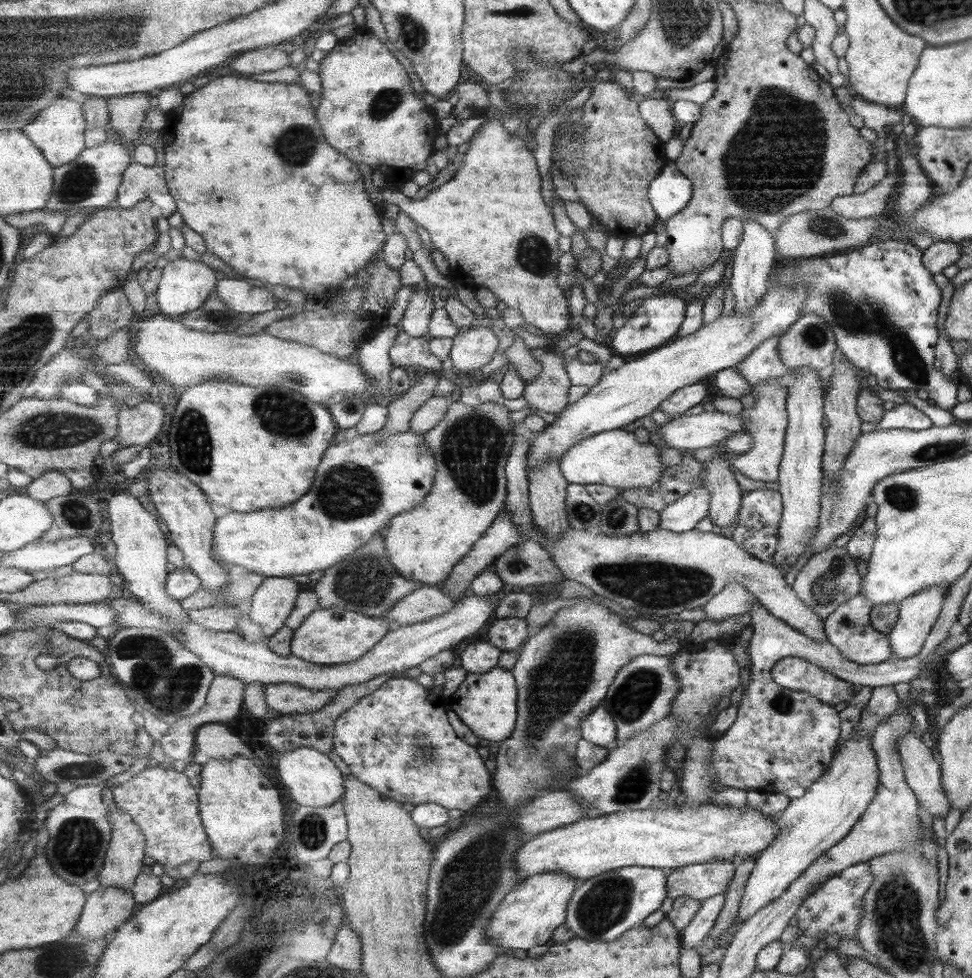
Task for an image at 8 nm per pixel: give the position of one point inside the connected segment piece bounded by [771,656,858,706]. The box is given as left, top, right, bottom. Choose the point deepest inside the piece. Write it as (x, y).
(792, 673)

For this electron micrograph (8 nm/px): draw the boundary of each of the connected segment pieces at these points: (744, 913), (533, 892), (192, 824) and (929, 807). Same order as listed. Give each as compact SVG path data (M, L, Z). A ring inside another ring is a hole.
M854 731L850 738L835 750L829 770L810 785L806 794L794 798L788 803L788 807L777 815L780 834L769 848L765 848L757 855L754 865L748 872L749 878L745 884L738 915L732 925L724 930L724 934L716 938L714 949L728 944L726 938L730 934L736 934L742 920L752 918L757 910L786 893L790 884L800 878L818 856L824 854L850 832L870 806L870 802L876 796L880 778L872 734L873 732L868 731Z
M562 871L538 874L518 884L496 910L493 922L488 926L488 935L496 945L529 951L536 946L552 944L556 930L565 925L570 914L570 903L578 893L581 881Z
M158 765L156 767L146 767L137 775L134 775L128 782L114 785L114 796L118 806L130 814L134 818L134 822L140 826L140 830L146 834L148 838L147 855L154 858L159 865L164 867L165 872L176 880L187 878L190 880L194 875L200 872L202 862L214 860L216 850L210 842L208 830L204 826L204 820L201 812L201 795L200 790L196 790L190 782L190 778L184 772L168 769Z
M908 732L898 744L902 768L908 786L914 791L920 806L938 818L944 818L950 808L950 799L942 787L940 765L922 739Z

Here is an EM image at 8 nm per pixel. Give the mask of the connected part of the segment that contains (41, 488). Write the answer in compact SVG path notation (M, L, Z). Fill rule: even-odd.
M52 470L35 479L24 491L38 500L48 502L59 496L70 495L75 488L72 479L66 473Z

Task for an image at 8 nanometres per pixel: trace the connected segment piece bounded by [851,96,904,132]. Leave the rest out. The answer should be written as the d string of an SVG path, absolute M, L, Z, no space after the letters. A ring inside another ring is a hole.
M853 96L852 109L864 120L864 126L868 126L875 132L880 132L884 126L902 122L904 112L901 108L891 108L883 104L871 103Z

